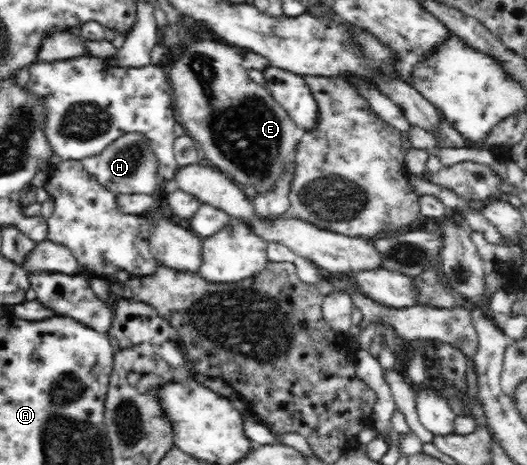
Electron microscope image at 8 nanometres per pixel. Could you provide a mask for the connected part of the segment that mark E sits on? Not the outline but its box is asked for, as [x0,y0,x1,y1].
[169,40,304,193]

